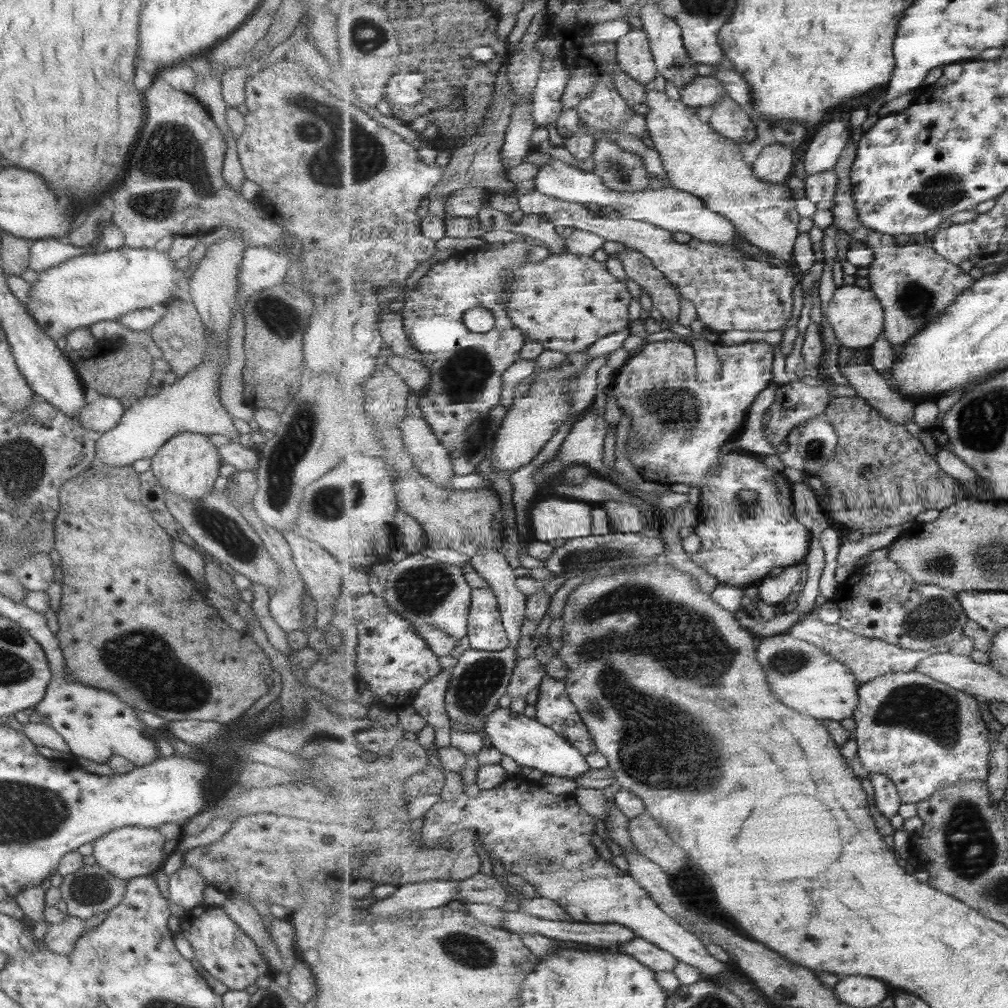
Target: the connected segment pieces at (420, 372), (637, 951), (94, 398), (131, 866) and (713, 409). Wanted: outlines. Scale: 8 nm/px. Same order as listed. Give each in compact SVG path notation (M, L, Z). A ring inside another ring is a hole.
M393 353L384 361L397 371L397 374L405 380L411 390L417 392L417 396L421 399L423 392L431 384L431 371L422 362L409 360L409 358L403 358L403 356Z
M639 936L627 944L617 946L616 949L637 957L644 966L653 971L675 971L678 966L679 960L673 954Z
M98 394L89 395L74 420L81 427L100 434L113 428L119 422L123 412L125 412L125 408L116 398Z
M141 826L115 828L91 843L94 864L121 880L154 875L164 862L163 860L166 860L163 852L165 842L165 838L155 828L142 828Z
M663 341L663 342L653 342L643 346L643 350L637 353L635 356L631 357L623 368L616 371L614 377L616 378L616 383L614 384L614 392L616 394L616 402L618 408L622 411L622 414L632 418L631 429L635 430L635 436L643 436L643 434L649 434L649 445L643 447L641 451L637 453L631 453L628 456L628 460L634 465L634 468L640 473L644 478L648 478L653 482L662 485L672 485L672 484L685 484L689 485L690 488L699 488L701 490L701 503L699 504L699 524L693 528L693 534L696 534L700 538L700 550L691 555L691 558L699 566L703 567L707 572L711 573L721 584L728 584L729 586L736 586L740 589L746 586L757 586L760 584L761 580L765 576L771 574L773 568L787 568L788 566L798 566L803 561L806 560L807 555L810 551L811 546L811 531L801 524L799 519L796 517L796 508L794 505L794 493L792 491L792 483L789 482L788 478L783 474L783 470L773 470L767 468L767 464L763 462L760 456L756 458L753 456L746 456L745 454L739 452L735 447L731 447L731 440L734 440L740 435L742 430L746 426L746 420L748 418L748 413L750 408L753 406L757 396L769 388L773 380L773 360L775 360L775 350L771 344L766 344L765 342L745 342L738 345L725 346L723 344L715 343L715 350L717 350L717 356L720 360L723 360L723 371L721 371L721 377L714 382L701 381L698 376L697 370L697 356L694 347L691 344L686 344L685 342L677 341ZM719 466L719 471L717 473L711 473L713 468ZM741 492L755 492L755 500L753 502L745 502L745 498L741 498Z

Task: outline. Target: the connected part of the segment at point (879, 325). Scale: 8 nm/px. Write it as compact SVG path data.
M842 285L828 302L826 320L834 331L839 347L845 346L855 351L861 351L873 347L884 334L886 312L877 294L871 288L864 290L855 285Z

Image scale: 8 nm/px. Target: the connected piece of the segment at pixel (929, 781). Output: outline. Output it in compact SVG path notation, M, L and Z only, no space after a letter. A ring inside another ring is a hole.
M915 670L881 675L861 685L859 697L860 706L853 718L857 724L854 733L860 763L869 773L885 774L894 780L903 803L917 804L955 784L988 780L992 745L987 724L979 712L978 700L973 695Z

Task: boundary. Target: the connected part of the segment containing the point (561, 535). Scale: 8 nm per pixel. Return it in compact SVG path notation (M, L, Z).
M545 498L531 504L529 516L537 541L570 541L591 535L591 506L587 502Z

